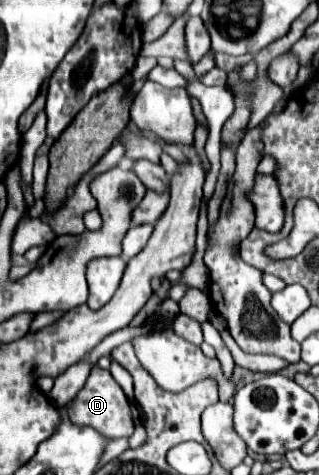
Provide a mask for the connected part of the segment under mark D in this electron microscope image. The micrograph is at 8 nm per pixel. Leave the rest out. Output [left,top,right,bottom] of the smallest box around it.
[65,364,133,440]

